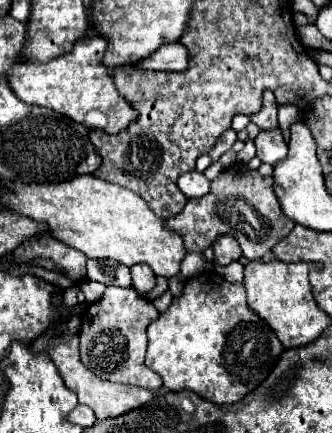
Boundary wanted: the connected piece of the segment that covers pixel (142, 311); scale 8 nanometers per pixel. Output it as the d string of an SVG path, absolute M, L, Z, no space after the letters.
M108 286L104 296L82 314L82 324L80 324L80 358L82 358L82 364L102 380L120 382L120 384L134 384L134 386L156 392L162 386L162 378L144 364L144 354L146 354L146 344L148 344L146 326L156 318L158 318L158 310L154 308L154 304L150 300L138 296L138 292L134 288Z

